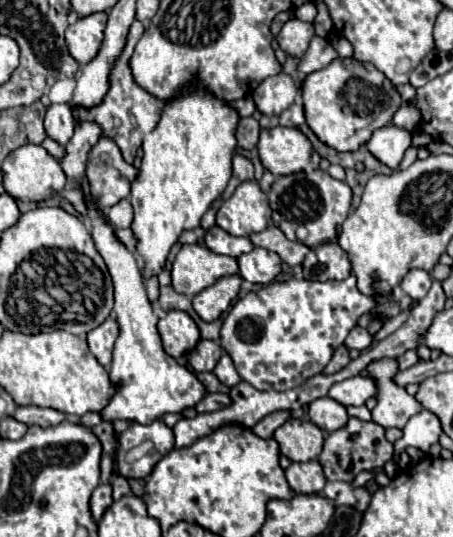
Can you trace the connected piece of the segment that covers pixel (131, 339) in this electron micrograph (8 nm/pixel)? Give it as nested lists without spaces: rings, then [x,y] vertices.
[[[92,196],[86,198],[88,200],[88,218],[92,222],[92,238],[94,244],[100,252],[100,256],[104,258],[112,282],[114,282],[114,314],[116,314],[116,322],[120,328],[120,336],[116,340],[114,346],[114,360],[112,360],[112,370],[110,370],[110,382],[116,386],[114,396],[110,398],[110,402],[100,410],[102,420],[132,420],[132,422],[140,422],[140,424],[148,424],[168,412],[182,412],[186,408],[194,408],[206,394],[208,390],[204,388],[204,384],[196,378],[194,372],[186,370],[184,366],[180,366],[172,356],[168,356],[162,350],[162,340],[158,336],[156,330],[156,322],[158,318],[152,314],[152,304],[146,296],[146,288],[144,288],[144,278],[142,272],[138,268],[138,262],[134,258],[134,254],[130,254],[116,238],[114,238],[114,230],[110,226],[110,222],[106,220],[106,216],[98,210],[98,204],[92,200]]]

